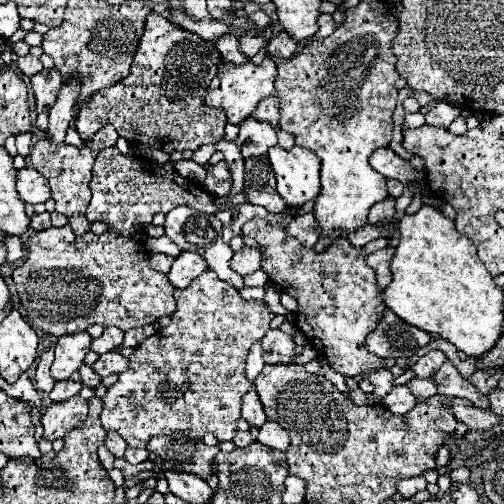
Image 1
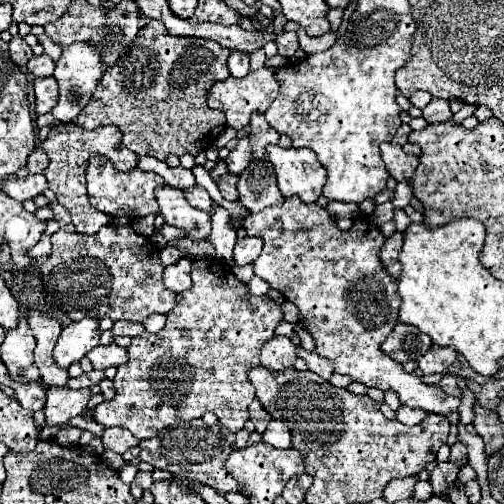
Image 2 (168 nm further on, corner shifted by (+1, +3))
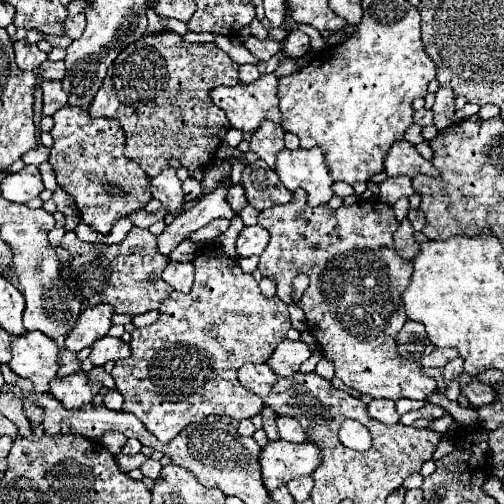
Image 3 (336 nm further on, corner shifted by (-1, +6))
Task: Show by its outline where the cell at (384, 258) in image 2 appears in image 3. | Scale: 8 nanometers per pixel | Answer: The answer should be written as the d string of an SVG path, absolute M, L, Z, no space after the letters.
M408 217L400 223L400 227L394 235L394 247L396 247L398 255L404 259L414 259L420 253L420 243L414 237L414 229L412 229L412 223L408 221Z

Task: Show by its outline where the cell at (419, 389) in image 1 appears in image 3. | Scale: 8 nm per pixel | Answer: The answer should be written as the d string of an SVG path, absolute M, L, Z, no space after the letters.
M472 381L472 383L468 383L468 385L462 385L460 391L468 397L468 401L470 401L470 405L472 405L474 409L478 409L480 405L490 405L490 403L496 401L496 391L494 391L494 387L492 387L492 385L478 383L478 381Z

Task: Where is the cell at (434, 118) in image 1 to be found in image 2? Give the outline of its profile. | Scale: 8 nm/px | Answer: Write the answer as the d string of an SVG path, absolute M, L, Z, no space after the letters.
M432 98L430 104L424 108L424 120L428 124L436 124L436 122L448 122L452 118L452 110L450 104L442 98Z

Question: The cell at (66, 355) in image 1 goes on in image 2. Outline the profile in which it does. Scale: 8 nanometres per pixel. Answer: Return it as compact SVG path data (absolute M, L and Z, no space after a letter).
M84 318L80 322L70 322L68 326L64 326L54 346L54 362L60 368L68 368L70 364L84 358L94 346L98 346L98 340L98 320Z

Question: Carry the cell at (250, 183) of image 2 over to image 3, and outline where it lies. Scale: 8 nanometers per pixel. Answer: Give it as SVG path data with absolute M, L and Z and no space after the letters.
M262 159L244 167L242 185L248 203L258 211L270 209L274 205L286 205L292 197L292 193L280 183L278 175L272 169L268 169L268 165Z

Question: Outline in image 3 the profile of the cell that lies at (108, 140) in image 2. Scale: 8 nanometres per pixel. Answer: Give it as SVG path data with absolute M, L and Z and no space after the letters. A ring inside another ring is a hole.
M62 107L52 115L54 127L50 135L54 137L54 147L50 149L50 165L56 173L58 185L74 197L84 223L92 225L102 235L108 235L114 223L130 213L144 209L150 197L150 177L140 169L140 165L124 157L126 135L116 119L92 119L88 111L80 107ZM108 183L126 183L126 199L110 195L106 191Z

